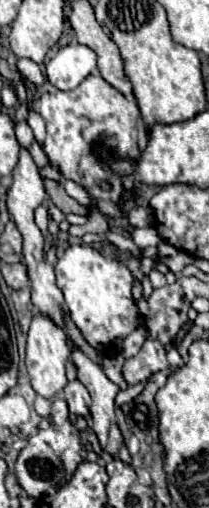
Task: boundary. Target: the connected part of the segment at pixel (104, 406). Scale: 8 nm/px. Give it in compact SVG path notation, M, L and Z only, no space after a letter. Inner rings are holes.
M71 348L71 360L77 366L77 378L85 384L91 394L91 416L93 416L93 432L103 448L103 452L111 454L113 458L119 456L123 448L123 436L115 420L115 396L119 386L113 384L99 364L93 364L83 352Z

